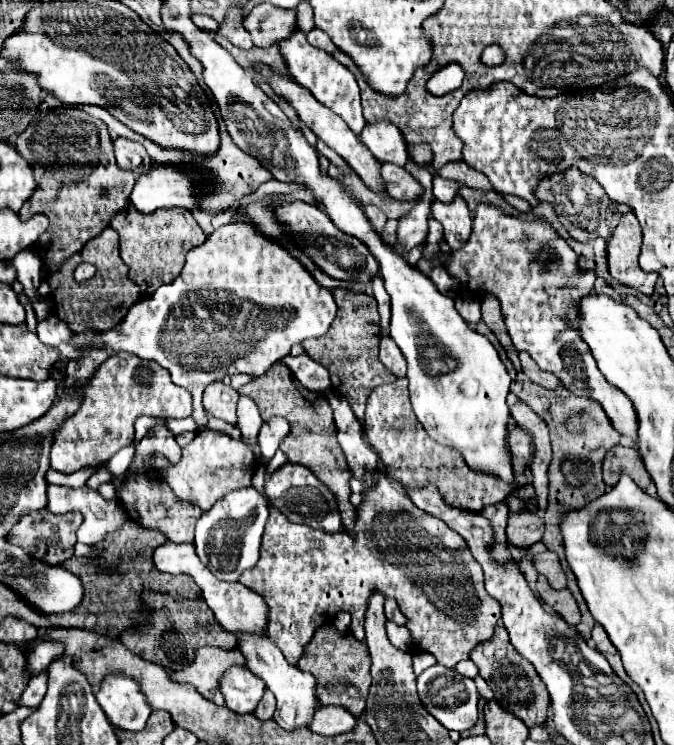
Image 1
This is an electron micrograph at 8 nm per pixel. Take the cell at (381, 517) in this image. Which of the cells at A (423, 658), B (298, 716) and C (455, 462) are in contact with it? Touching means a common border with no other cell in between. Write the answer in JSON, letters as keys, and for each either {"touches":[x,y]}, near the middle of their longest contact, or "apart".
{"A":{"touches":[426,651]},"B":{"touches":[280,651]},"C":{"touches":[389,478]}}

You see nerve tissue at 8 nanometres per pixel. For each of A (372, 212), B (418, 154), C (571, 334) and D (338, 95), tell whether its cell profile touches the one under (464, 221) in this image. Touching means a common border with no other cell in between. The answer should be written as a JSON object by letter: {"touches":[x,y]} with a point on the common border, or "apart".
{"A":"apart","B":"apart","C":{"touches":[468,236]},"D":"apart"}

